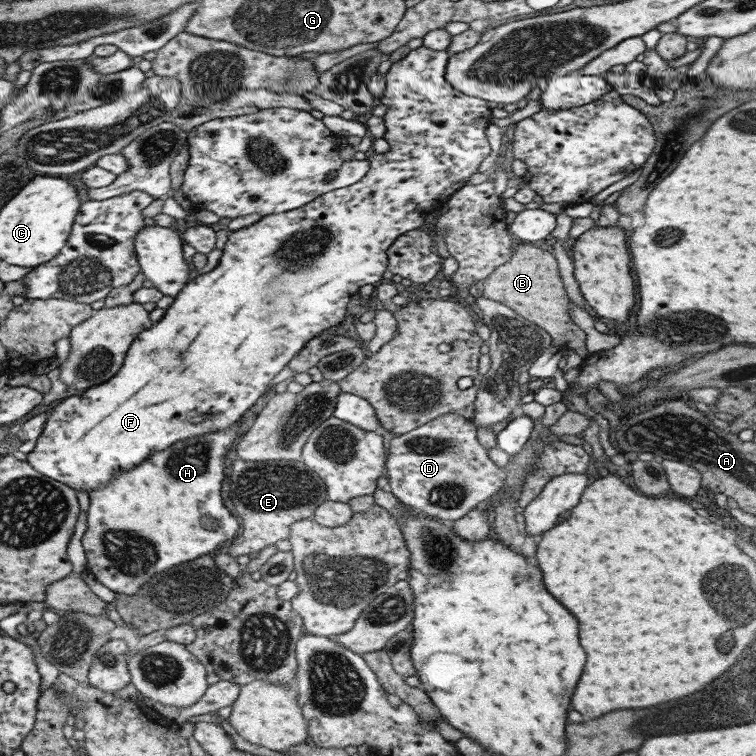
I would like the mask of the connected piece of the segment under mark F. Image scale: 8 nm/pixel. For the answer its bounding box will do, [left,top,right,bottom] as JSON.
[26,45,490,493]

